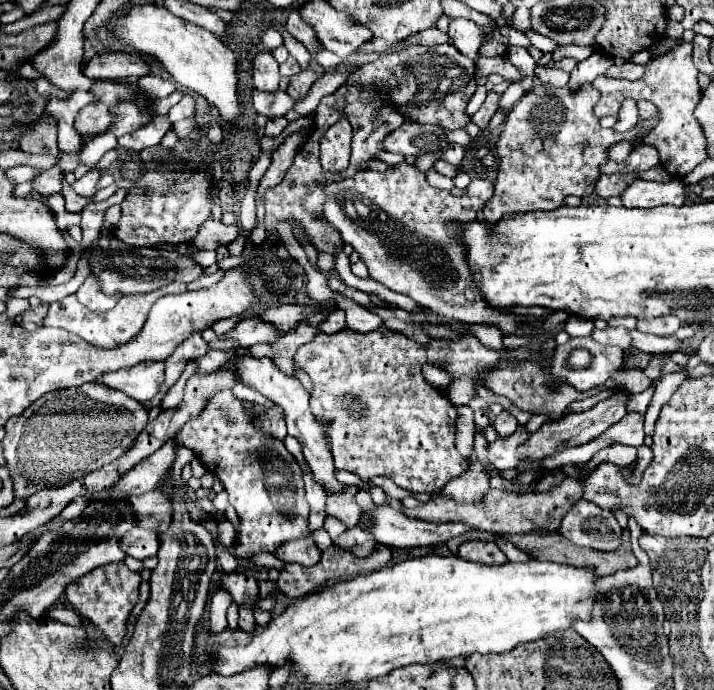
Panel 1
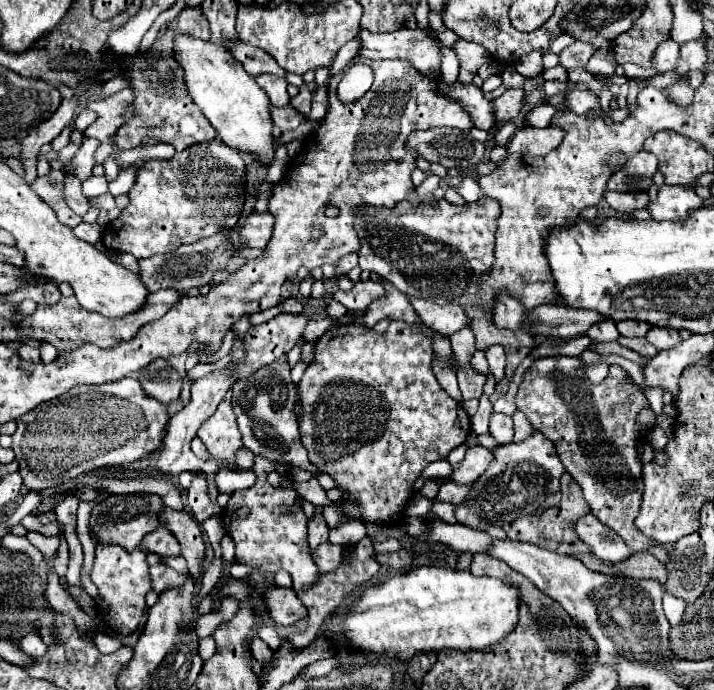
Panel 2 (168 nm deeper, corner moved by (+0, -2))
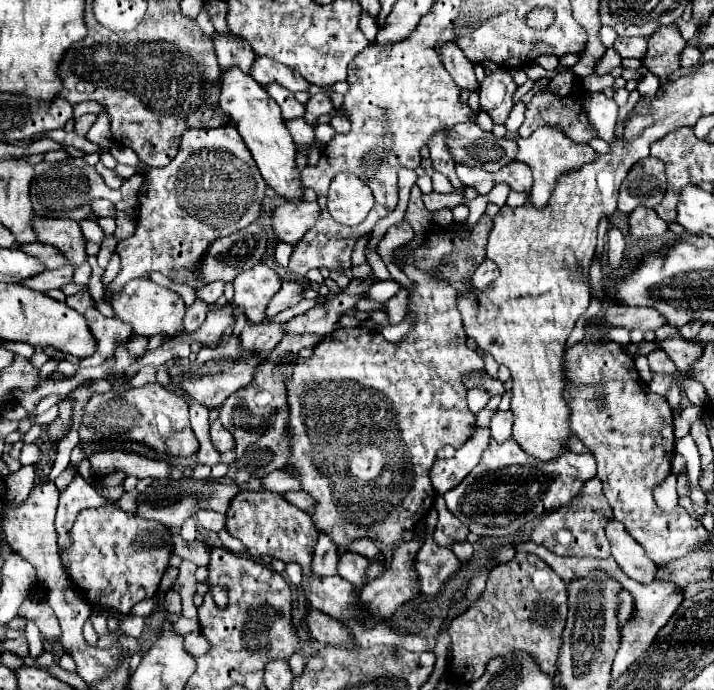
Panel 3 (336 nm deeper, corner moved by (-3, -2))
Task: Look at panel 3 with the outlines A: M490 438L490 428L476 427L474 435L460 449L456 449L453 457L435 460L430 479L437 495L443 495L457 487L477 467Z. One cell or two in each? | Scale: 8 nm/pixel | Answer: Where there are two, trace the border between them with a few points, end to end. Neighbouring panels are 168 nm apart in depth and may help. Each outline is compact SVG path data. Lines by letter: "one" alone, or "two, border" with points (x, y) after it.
A: one

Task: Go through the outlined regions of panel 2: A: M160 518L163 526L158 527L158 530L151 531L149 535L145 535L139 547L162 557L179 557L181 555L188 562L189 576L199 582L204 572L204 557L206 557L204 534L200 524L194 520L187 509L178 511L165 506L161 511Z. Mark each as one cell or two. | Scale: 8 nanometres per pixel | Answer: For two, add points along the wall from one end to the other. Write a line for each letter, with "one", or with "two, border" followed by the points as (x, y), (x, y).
A: two, border (163, 526), (170, 530), (177, 538), (180, 543), (181, 555)

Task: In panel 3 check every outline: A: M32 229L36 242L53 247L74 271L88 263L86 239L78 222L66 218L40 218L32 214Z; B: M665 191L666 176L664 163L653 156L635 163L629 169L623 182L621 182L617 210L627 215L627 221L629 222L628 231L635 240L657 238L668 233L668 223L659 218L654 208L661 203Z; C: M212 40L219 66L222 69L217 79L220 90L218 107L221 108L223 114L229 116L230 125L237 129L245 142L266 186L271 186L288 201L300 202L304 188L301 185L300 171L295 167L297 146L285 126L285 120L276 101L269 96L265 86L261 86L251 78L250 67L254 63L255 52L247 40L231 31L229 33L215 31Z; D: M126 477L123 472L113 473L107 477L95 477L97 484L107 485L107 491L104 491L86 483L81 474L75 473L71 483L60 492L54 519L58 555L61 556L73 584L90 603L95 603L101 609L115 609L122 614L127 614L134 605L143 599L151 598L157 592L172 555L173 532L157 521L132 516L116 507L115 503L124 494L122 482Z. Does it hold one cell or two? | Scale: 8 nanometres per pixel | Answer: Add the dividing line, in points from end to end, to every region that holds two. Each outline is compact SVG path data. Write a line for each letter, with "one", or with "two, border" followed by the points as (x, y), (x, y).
A: one
B: two, border (653, 208), (639, 205), (626, 214)
C: two, border (222, 70), (230, 66), (236, 66), (249, 74)
D: two, border (98, 489), (106, 503), (85, 507), (75, 517), (69, 532), (70, 546), (61, 557)

